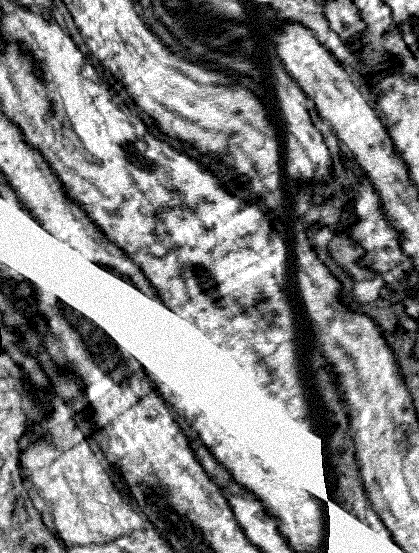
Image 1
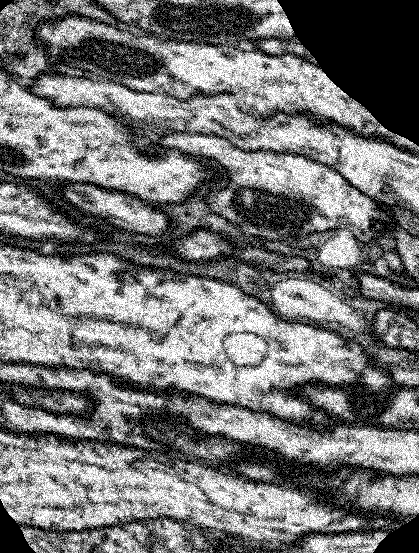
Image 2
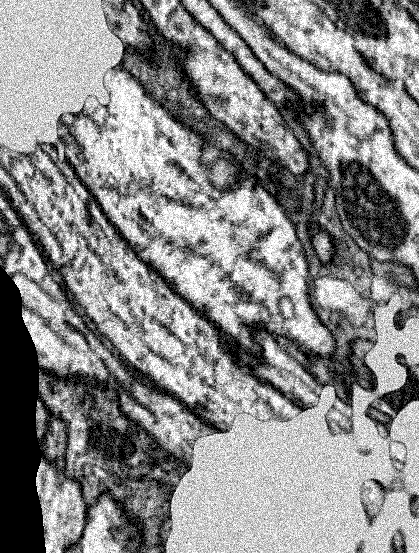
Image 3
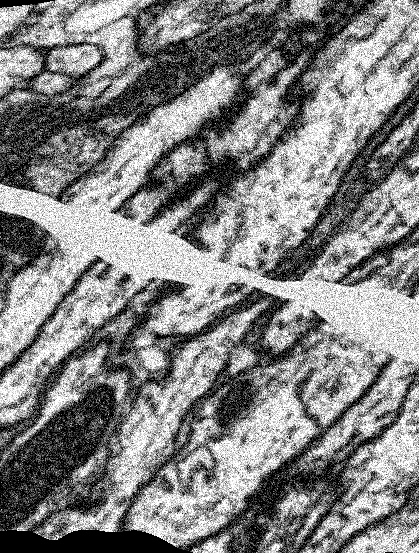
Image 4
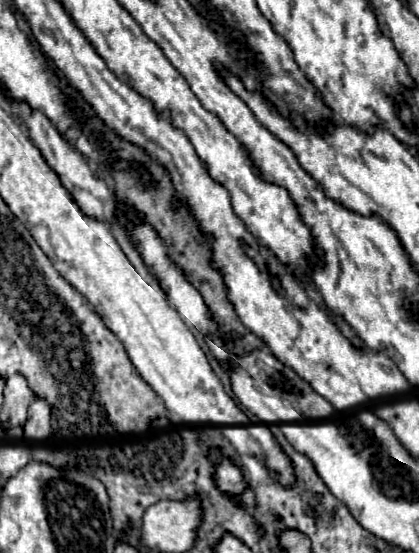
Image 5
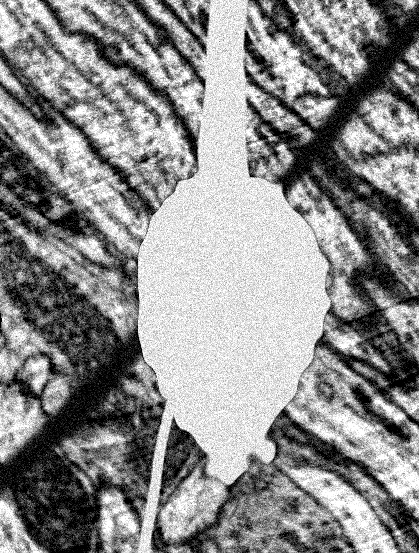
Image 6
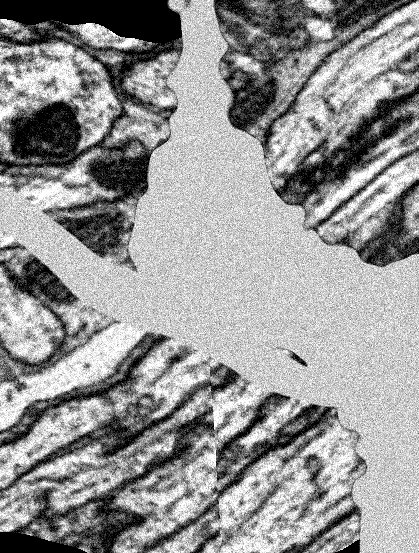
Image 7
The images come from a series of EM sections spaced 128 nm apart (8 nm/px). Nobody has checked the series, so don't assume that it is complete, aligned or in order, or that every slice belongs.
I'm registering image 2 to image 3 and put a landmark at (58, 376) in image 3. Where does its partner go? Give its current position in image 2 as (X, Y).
(99, 511)

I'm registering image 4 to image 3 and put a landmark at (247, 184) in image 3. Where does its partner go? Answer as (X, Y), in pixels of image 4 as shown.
(267, 261)

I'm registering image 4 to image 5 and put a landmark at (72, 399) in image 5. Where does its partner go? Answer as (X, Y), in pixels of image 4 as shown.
(106, 116)

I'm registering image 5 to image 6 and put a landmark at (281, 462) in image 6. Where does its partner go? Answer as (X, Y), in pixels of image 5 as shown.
(280, 483)

